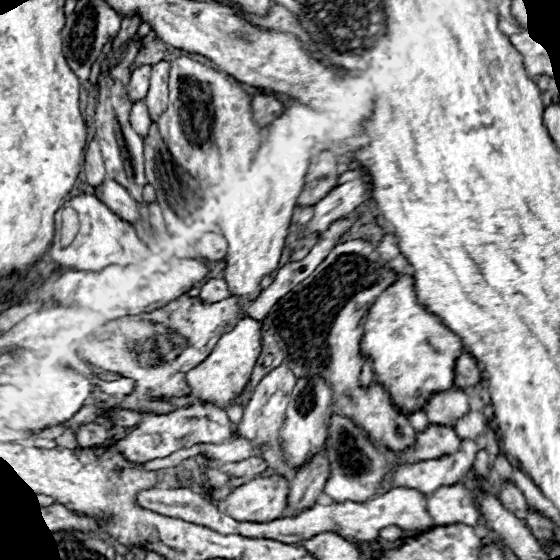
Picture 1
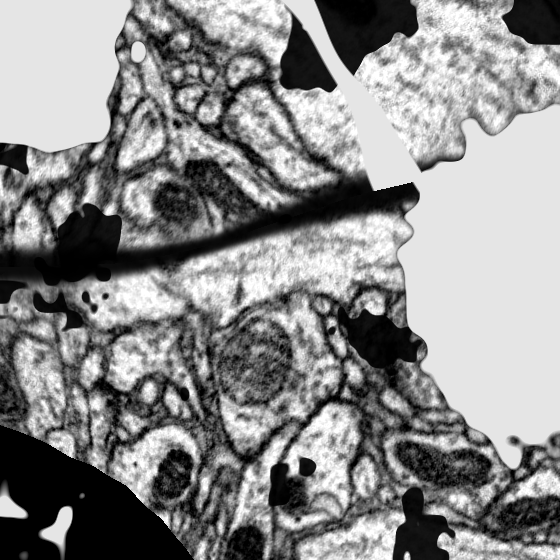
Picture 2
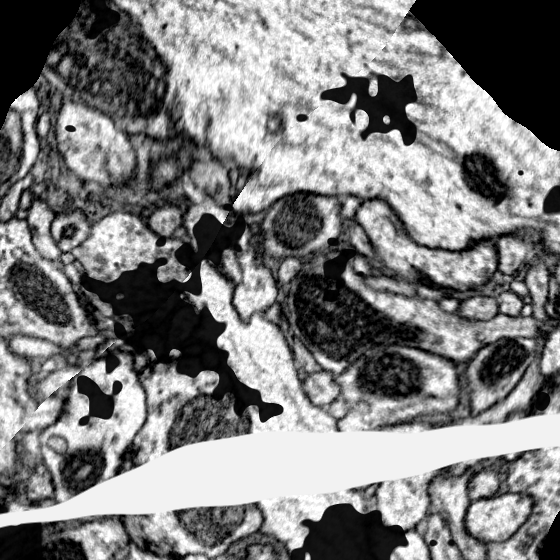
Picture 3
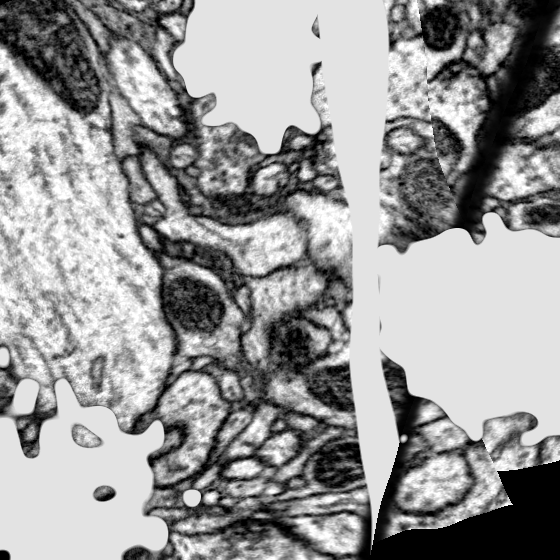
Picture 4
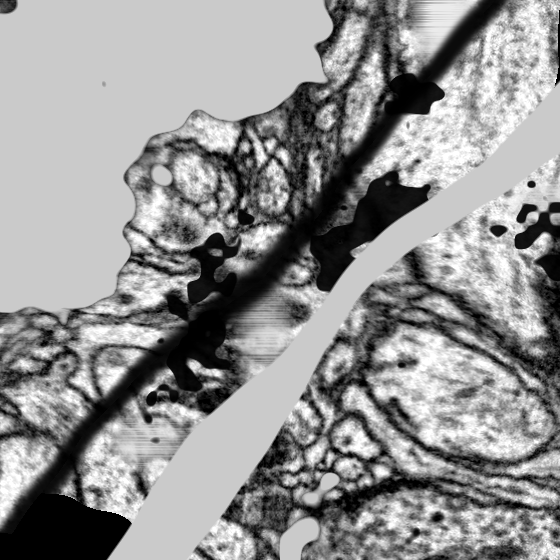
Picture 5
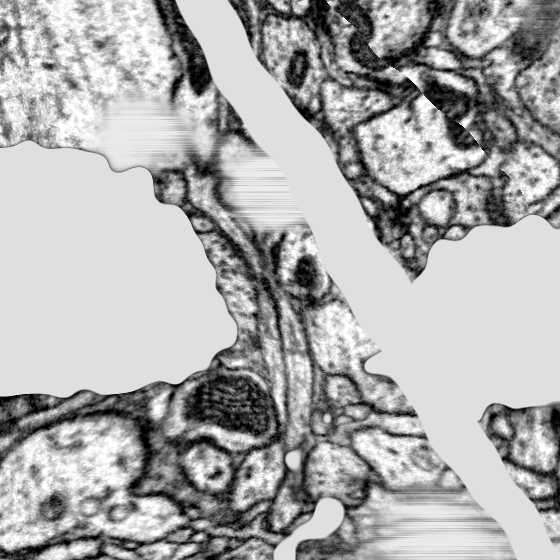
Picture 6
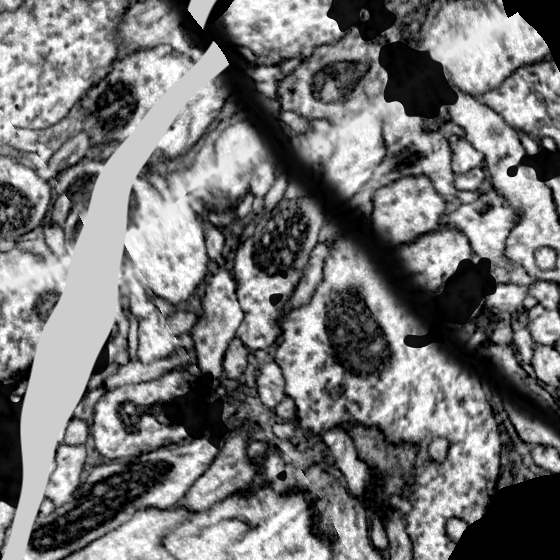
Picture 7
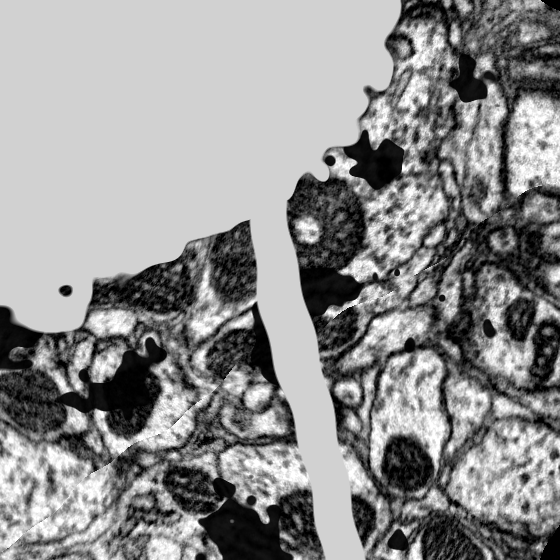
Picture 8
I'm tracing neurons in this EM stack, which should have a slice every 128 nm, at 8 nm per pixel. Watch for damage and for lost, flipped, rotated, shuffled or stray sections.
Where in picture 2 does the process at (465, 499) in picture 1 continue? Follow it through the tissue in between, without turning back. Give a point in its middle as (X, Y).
(130, 92)

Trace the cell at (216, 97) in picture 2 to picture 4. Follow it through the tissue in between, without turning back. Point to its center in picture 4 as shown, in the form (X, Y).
(279, 449)

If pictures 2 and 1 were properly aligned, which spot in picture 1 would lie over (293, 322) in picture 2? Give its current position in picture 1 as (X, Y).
(197, 316)

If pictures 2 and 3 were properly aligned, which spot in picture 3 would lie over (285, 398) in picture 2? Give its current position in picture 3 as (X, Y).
(161, 430)

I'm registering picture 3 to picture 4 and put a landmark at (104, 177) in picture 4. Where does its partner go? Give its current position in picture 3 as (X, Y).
(213, 120)

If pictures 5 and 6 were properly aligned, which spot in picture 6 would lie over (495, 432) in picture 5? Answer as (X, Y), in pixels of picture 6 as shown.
(30, 510)

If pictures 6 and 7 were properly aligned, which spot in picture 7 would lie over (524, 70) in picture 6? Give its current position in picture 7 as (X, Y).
(35, 117)

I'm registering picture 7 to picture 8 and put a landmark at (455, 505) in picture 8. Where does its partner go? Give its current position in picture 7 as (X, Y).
(32, 247)

